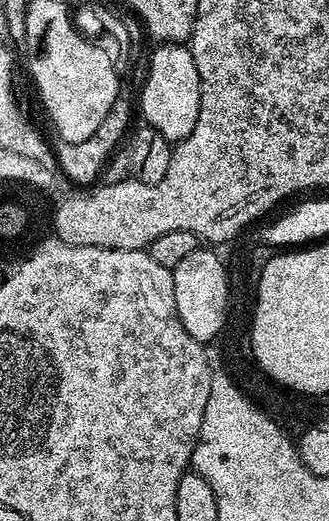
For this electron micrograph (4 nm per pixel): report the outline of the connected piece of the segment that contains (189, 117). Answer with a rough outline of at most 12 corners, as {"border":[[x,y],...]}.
{"border":[[186,45],[149,54],[142,121],[174,144],[193,132],[199,73]]}

